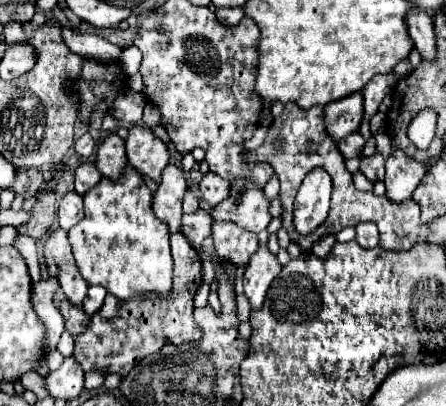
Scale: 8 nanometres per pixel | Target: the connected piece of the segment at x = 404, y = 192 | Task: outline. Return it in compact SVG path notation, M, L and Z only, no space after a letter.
M398 148L392 150L390 158L386 160L386 196L394 202L412 198L412 192L416 190L418 182L426 176L428 168L430 166L426 166L426 162L418 162Z

